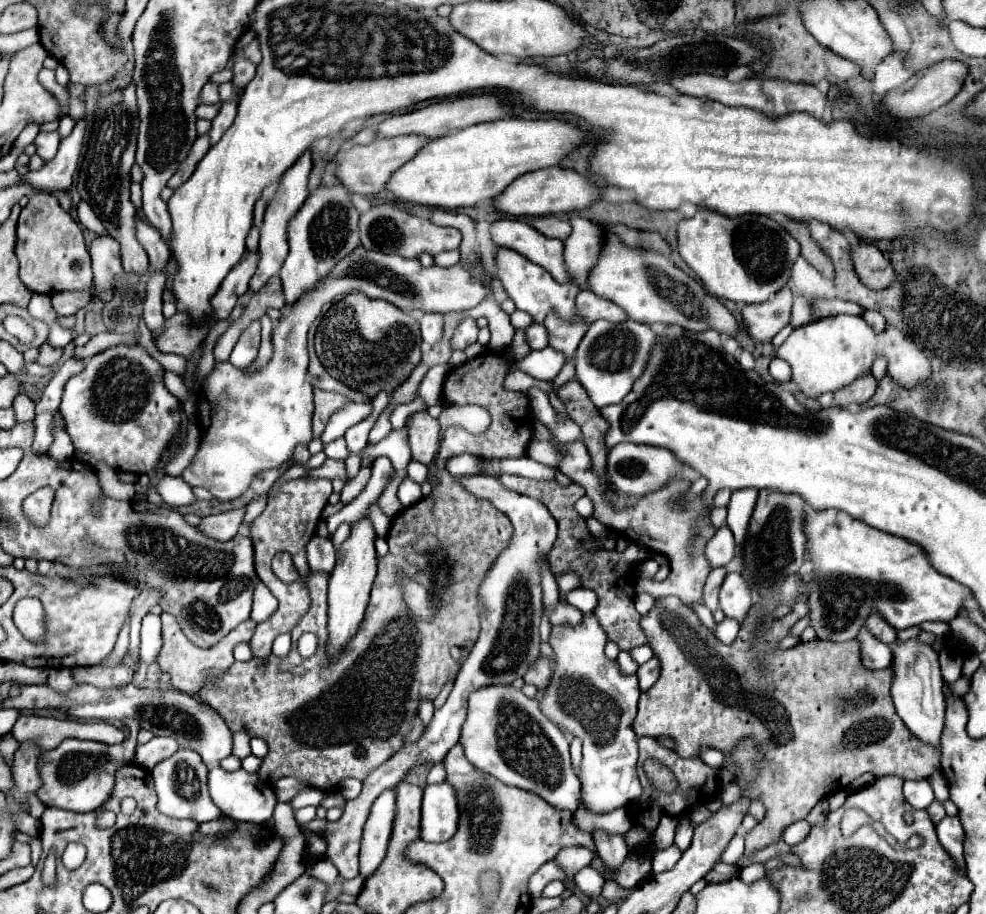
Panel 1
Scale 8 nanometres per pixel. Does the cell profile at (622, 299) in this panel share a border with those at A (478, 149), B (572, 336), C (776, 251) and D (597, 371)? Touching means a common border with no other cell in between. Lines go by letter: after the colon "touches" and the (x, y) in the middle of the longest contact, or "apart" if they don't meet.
A: apart
B: apart
C: touches (708, 290)
D: touches (639, 322)

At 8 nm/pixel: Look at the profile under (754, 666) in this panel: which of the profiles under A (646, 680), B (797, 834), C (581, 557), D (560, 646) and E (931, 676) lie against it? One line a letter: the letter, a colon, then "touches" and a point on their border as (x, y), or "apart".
A: touches (659, 673)
B: touches (789, 825)
C: touches (644, 630)
D: touches (635, 717)
E: touches (899, 715)

